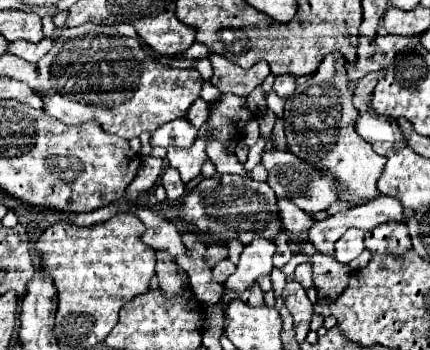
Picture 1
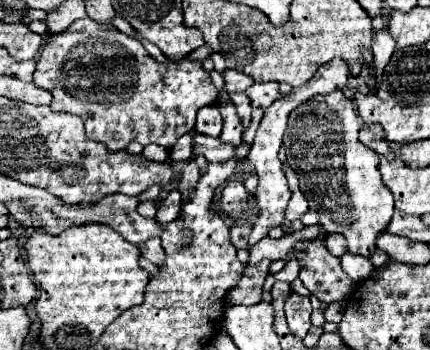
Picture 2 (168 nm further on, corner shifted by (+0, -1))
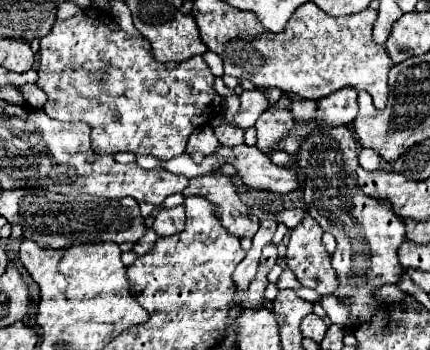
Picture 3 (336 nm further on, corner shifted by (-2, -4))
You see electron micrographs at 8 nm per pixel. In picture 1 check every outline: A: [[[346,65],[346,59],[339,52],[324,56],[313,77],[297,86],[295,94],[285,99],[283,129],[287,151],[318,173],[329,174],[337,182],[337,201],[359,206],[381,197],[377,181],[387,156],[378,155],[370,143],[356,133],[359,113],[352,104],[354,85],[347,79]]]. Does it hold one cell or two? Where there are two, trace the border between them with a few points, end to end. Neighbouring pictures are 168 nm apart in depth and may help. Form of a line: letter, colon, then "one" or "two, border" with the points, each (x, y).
A: one

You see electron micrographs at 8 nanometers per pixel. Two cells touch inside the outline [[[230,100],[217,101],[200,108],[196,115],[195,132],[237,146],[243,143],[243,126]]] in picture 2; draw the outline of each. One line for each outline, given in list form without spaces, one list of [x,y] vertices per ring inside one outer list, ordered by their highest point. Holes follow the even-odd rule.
[[[230,100],[217,101],[217,106],[223,121],[223,127],[217,139],[233,146],[242,144],[243,126],[240,123],[241,119],[236,115],[234,103]]]
[[[217,103],[200,108],[196,115],[195,132],[210,137],[220,136],[223,127],[222,115]]]

